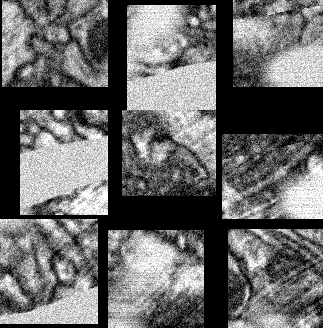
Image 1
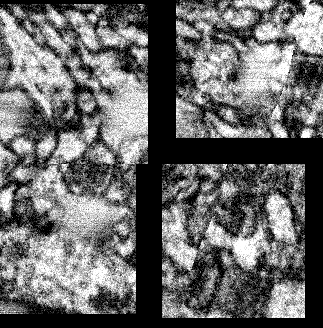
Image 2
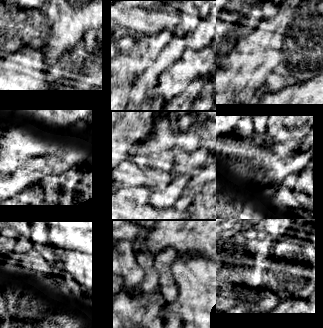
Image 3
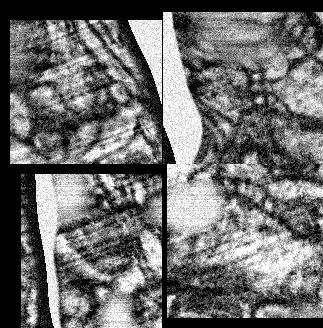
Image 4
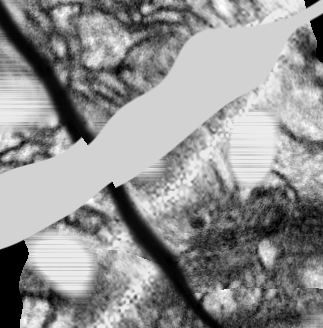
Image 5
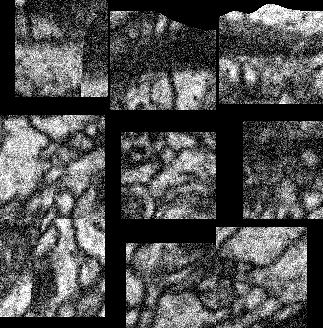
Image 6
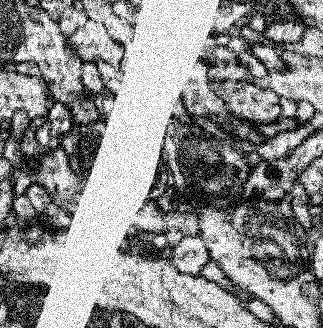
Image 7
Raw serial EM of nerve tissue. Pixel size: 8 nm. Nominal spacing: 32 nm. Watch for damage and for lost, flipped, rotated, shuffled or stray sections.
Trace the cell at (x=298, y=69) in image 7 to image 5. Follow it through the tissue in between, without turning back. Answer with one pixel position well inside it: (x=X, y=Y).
(x=303, y=111)

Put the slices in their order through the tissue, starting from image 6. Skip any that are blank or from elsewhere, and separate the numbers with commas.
6, 5, 1, 4, 2, 3, 7

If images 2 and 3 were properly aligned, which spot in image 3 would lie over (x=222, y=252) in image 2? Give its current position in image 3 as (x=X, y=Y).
(x=91, y=27)

